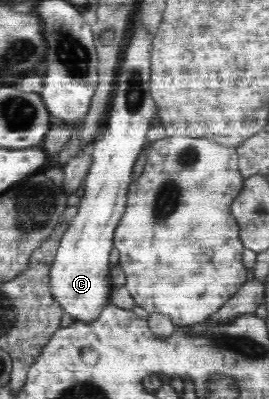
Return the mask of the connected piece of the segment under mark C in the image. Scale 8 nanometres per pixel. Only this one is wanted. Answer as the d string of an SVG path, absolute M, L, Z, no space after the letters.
M133 22L135 28L134 35L129 38L123 58L119 63L119 72L117 72L117 86L115 86L112 99L110 100L110 109L106 118L104 131L100 133L99 138L91 144L92 163L87 174L87 180L84 180L84 195L80 198L77 214L73 217L71 224L60 239L60 244L56 252L56 258L50 269L50 286L53 299L71 316L73 321L93 323L95 318L99 318L102 308L109 304L110 294L113 290L113 284L110 280L111 265L109 261L109 252L114 247L114 234L116 226L120 224L121 217L124 216L127 209L127 190L133 174L133 166L143 152L145 144L149 142L147 132L156 122L157 105L153 100L150 88L151 61L150 54L154 35L149 35L138 22Z

